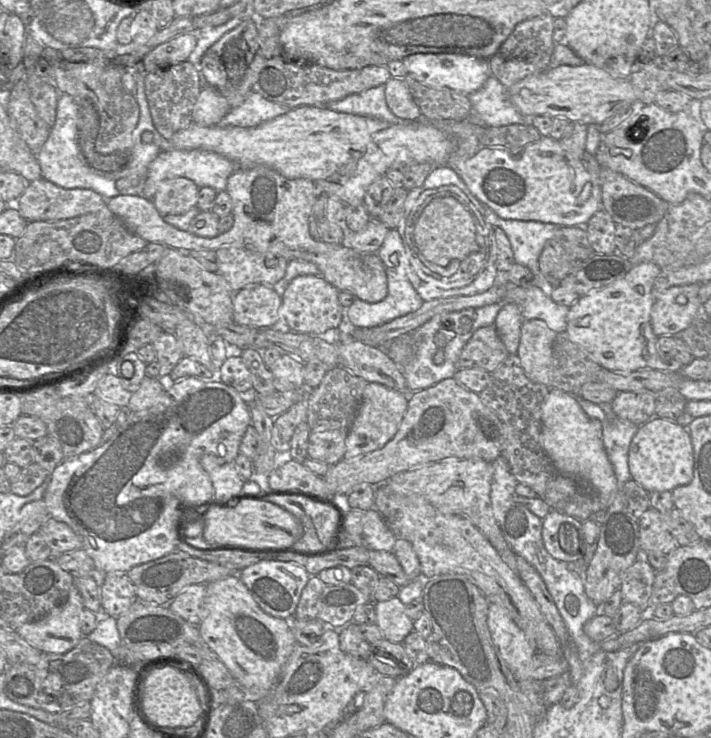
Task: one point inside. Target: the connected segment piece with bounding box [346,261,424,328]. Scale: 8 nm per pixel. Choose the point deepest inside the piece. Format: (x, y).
(402, 298)

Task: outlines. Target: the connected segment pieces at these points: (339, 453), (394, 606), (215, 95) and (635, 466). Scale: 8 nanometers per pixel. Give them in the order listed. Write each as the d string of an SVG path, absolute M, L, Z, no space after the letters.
M327 430L311 431L307 456L310 459L333 466L340 462L346 451L347 431Z
M394 597L375 603L376 625L385 639L394 643L403 643L414 628L414 621L405 613L405 604Z
M204 85L193 107L193 124L203 127L217 126L229 111L226 98L214 88Z
M656 416L648 420L631 441L628 466L632 480L649 493L672 491L689 484L694 476L694 452L687 428Z

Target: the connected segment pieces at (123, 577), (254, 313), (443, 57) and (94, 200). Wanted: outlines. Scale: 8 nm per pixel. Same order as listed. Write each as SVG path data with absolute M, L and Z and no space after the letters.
M110 572L100 585L102 610L117 619L137 600L135 588L125 572Z
M251 284L233 293L233 320L235 324L258 330L283 328L280 324L280 306L281 297L272 287Z
M413 54L401 60L408 75L412 76L427 87L442 89L449 88L465 95L478 91L490 76L488 60L460 54Z
M43 178L27 184L22 195L14 203L20 215L30 221L56 221L74 218L97 212L106 205L107 200L90 189L65 189Z

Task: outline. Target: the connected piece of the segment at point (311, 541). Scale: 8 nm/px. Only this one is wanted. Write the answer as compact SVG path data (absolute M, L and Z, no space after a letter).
M271 496L266 502L277 504L301 523L303 534L292 546L294 550L311 556L321 556L337 548L343 513L335 503L319 502L300 496Z

